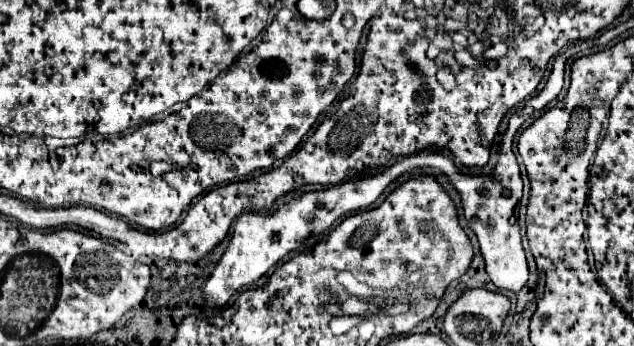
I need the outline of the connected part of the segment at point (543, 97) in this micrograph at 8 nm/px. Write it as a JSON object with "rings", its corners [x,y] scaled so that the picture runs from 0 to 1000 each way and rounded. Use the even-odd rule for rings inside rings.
{"rings":[[[920,121],[915,130],[897,136],[888,153],[883,153],[874,176],[871,211],[861,234],[861,251],[849,269],[849,275],[838,283],[833,298],[845,321],[853,321],[864,298],[874,289],[885,266],[890,246],[890,205],[894,173],[910,159],[920,145]]]}

